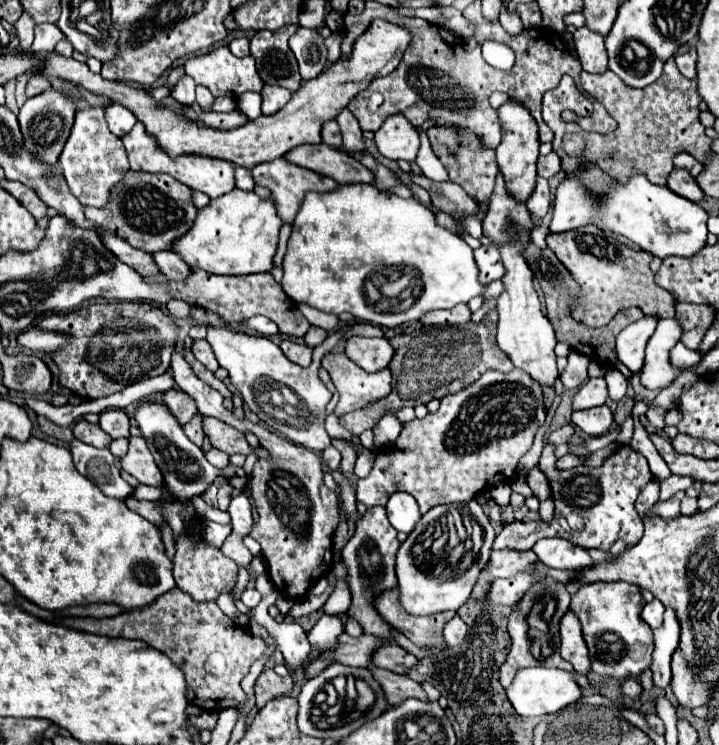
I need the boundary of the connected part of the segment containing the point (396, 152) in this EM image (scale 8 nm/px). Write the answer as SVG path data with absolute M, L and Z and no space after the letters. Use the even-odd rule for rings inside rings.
M393 114L393 118L385 120L381 130L375 132L375 142L383 156L413 162L419 150L419 132L415 126L409 126L403 114Z

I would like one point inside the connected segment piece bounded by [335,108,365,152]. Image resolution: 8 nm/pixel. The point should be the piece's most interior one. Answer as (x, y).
(350, 130)

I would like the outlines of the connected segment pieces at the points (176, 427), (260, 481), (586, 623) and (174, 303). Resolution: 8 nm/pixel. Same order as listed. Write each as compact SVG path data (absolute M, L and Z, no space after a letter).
M145 402L137 408L135 412L135 420L139 424L139 430L143 434L143 438L147 440L147 446L165 478L165 490L175 494L177 500L185 502L191 500L193 496L201 496L205 492L205 488L209 486L209 482L213 482L219 474L227 476L229 482L241 490L245 486L245 472L243 468L235 468L229 466L225 470L219 470L215 466L211 466L203 454L201 448L197 448L183 432L181 424L177 424L177 420L173 418L173 414L163 406L163 404L155 404L155 402Z
M173 352L171 370L179 388L183 392L189 392L189 396L197 404L197 410L203 416L215 416L241 432L255 432L261 446L269 450L271 460L261 460L253 466L251 494L259 520L253 524L249 536L261 544L261 556L267 562L267 574L277 590L293 600L303 598L309 592L311 582L325 576L333 566L331 536L339 522L337 494L323 484L323 468L319 456L313 450L293 444L259 424L253 424L249 420L237 420L229 410L223 408L223 396L209 384L199 380L193 374L191 366L185 362L185 358L177 352Z
M627 582L583 584L571 596L571 610L583 626L583 638L591 656L591 670L605 678L635 678L651 666L653 632L641 618L645 600L641 590Z
M169 300L167 308L175 318L187 318L189 316L189 304L185 304L181 300Z

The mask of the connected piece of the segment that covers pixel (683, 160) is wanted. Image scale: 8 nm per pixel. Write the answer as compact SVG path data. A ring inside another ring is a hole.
M677 154L673 160L675 160L675 168L685 168L685 170L689 170L693 176L697 176L697 174L703 170L701 162L697 162L691 154Z

